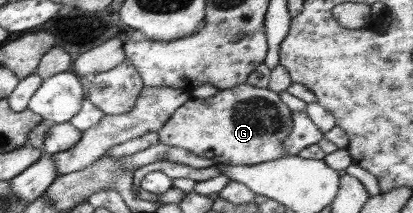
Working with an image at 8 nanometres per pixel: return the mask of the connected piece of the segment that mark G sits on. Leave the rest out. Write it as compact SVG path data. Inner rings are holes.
M245 82L217 91L209 98L191 96L169 117L157 135L161 143L184 148L201 158L210 158L217 165L249 166L287 156L284 142L291 129L291 110L279 93Z

